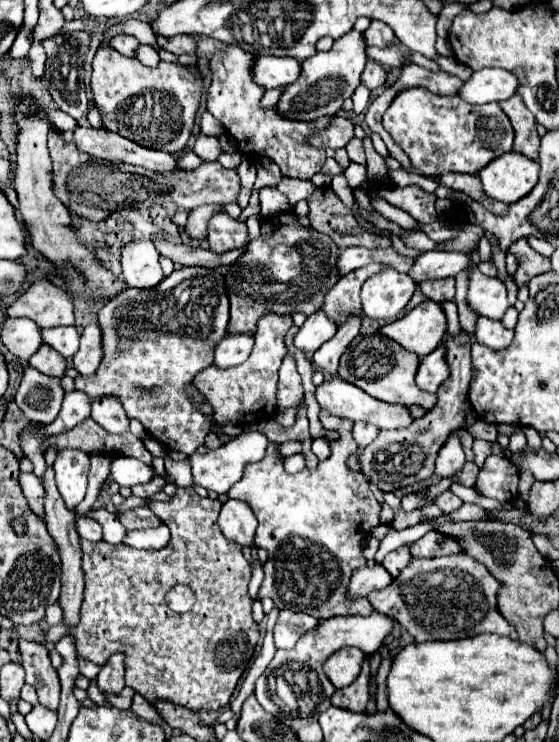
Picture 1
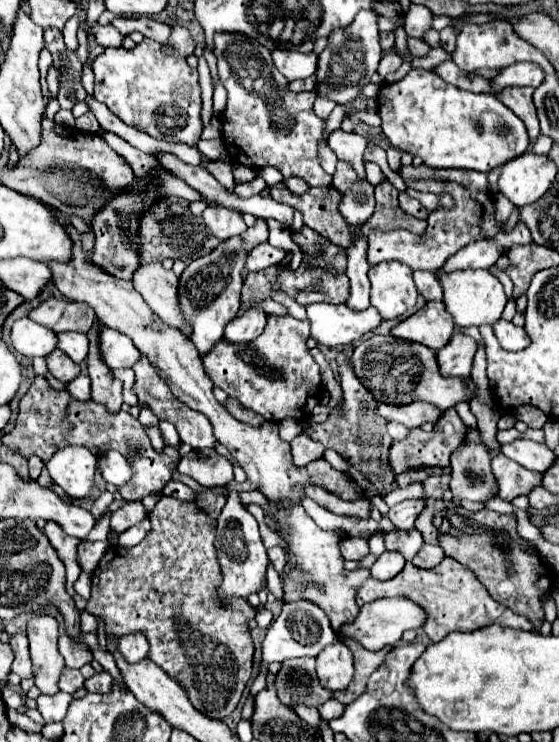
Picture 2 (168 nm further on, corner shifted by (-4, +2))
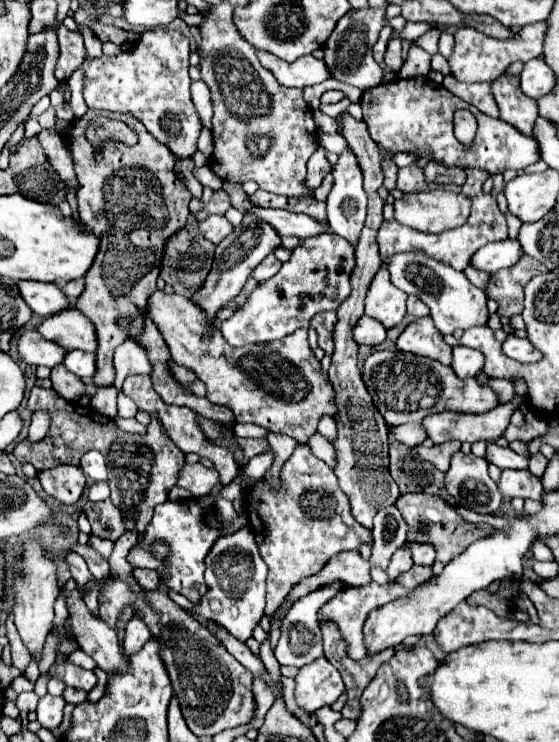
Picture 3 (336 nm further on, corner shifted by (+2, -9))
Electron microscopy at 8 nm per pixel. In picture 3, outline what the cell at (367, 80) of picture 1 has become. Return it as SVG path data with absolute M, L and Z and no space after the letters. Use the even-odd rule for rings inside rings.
M390 39L388 43L388 49L386 49L386 55L384 55L384 63L390 71L398 73L400 67L402 67L402 57L400 57L400 39Z

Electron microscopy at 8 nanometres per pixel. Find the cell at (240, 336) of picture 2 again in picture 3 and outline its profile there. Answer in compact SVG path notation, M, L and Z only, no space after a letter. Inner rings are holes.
M336 233L302 239L292 257L268 281L258 283L244 305L236 307L230 319L220 323L224 339L232 347L266 343L294 333L298 327L310 327L310 319L322 311L336 311L350 293L350 275L354 271L354 247Z

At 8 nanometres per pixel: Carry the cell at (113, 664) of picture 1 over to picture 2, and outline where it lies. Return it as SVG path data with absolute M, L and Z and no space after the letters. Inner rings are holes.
M134 632L134 634L122 636L122 638L118 640L118 650L120 650L122 658L124 658L128 664L136 664L138 660L142 660L142 658L148 656L148 640L146 640L144 634Z

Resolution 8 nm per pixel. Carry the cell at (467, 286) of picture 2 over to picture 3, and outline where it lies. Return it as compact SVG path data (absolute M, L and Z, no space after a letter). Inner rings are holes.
M408 251L408 253L396 253L390 261L388 267L390 271L390 279L392 283L406 291L408 295L416 295L420 297L428 307L430 307L430 317L434 319L434 325L440 329L442 335L454 333L456 329L468 329L468 327L476 327L476 325L486 325L488 323L488 309L486 309L486 295L482 289L474 287L464 275L462 271L456 271L452 267L448 267L446 263L434 261L428 255L424 255L422 251ZM416 263L420 265L420 277L418 281L410 281L408 279L408 265Z

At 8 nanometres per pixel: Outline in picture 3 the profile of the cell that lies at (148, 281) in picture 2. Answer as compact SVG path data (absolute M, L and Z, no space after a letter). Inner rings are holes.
M158 289L158 291L154 291L154 295L148 301L148 313L152 315L152 321L156 323L156 327L162 333L162 337L172 353L172 361L180 367L190 369L198 379L202 379L206 385L206 399L210 403L232 409L238 423L254 423L268 431L288 435L288 437L296 439L298 445L306 445L308 439L318 431L318 421L324 415L336 417L336 411L338 411L336 395L334 395L330 381L322 373L320 361L316 359L316 355L310 349L308 329L294 331L292 335L278 339L278 341L256 343L256 345L236 349L224 341L218 327L208 323L204 311L186 297L180 297L176 293L166 295L164 291Z

